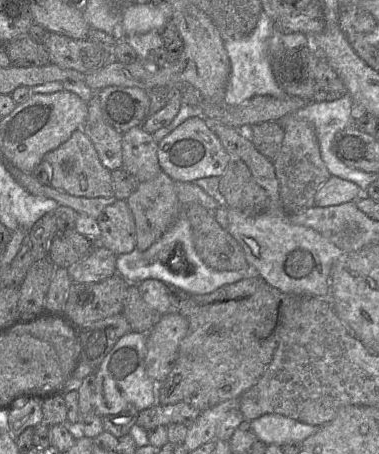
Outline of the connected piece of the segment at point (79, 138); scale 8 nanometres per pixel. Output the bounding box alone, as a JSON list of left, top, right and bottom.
[44,129,114,197]

